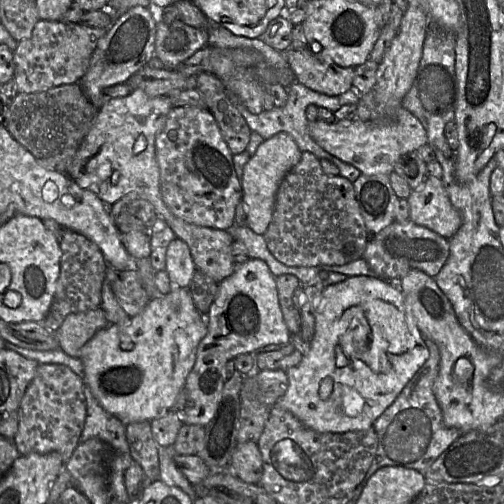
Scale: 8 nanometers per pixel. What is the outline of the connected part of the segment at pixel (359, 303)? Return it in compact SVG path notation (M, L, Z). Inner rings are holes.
M352 276L322 289L316 310L315 332L300 363L286 371L287 389L275 405L291 412L306 427L320 433L344 433L372 427L429 357L420 332L401 289L377 276ZM324 378L333 382L327 399L319 395Z

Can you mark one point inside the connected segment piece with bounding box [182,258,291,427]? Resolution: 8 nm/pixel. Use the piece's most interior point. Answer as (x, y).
(245, 316)

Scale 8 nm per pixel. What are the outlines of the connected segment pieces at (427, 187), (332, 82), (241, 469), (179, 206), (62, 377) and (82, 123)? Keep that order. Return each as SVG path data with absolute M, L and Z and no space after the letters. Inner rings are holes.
M428 176L407 198L410 221L450 239L460 228L462 218L453 207L441 179Z
M289 48L284 54L296 81L307 88L328 96L338 96L351 89L353 67L326 64L307 49Z
M238 443L232 455L231 469L243 482L259 485L263 474L263 460L258 444Z
M172 107L155 145L161 196L169 210L197 226L219 230L232 227L236 206L242 200L242 188L234 169L233 154L213 114L198 107Z
M41 364L36 369L20 404L15 445L21 455L32 452L58 452L66 464L80 443L86 415L83 378L68 366Z
M79 83L61 85L38 93L18 93L8 105L7 130L21 146L35 157L41 166L67 175L69 164L93 124L97 112L98 108L87 99Z

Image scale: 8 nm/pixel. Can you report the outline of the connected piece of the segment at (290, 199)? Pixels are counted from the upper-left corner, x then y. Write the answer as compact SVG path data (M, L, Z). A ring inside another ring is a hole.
M302 152L300 161L285 175L276 193L272 219L263 234L271 254L290 267L344 265L362 258L371 234L368 232L355 198L353 182L323 172L320 160L311 152Z

